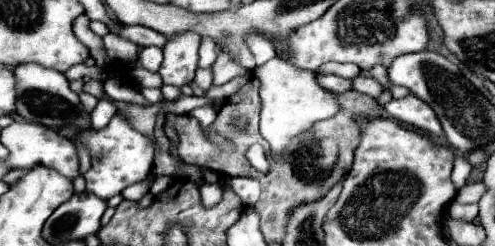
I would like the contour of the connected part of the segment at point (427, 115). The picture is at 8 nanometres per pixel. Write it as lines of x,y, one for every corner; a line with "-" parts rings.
408,94
406,98
400,98
400,100
392,98
384,108
386,108
388,116
392,116
394,120
398,120
402,124
418,128
430,136
442,136
444,134
434,110
426,102
416,98
414,94

